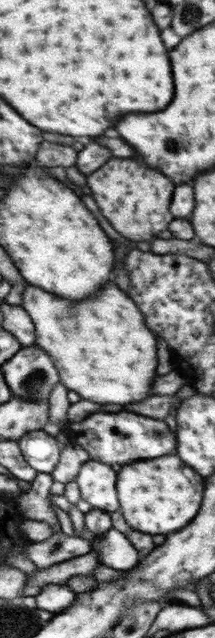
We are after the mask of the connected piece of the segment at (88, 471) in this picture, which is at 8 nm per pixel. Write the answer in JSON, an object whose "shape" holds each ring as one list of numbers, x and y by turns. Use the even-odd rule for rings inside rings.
{"shape":[[85,461,75,477,81,498,92,508,109,513,116,512,118,501,114,495,114,471,100,461]]}

